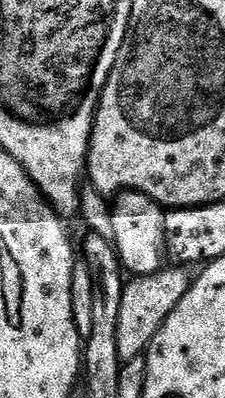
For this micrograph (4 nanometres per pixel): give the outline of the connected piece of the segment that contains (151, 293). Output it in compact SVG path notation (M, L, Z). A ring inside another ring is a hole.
M165 268L150 276L133 277L122 292L122 312L118 315L118 356L121 363L141 357L156 333L162 328L166 316L178 308L178 300L186 296L190 274L184 268Z

